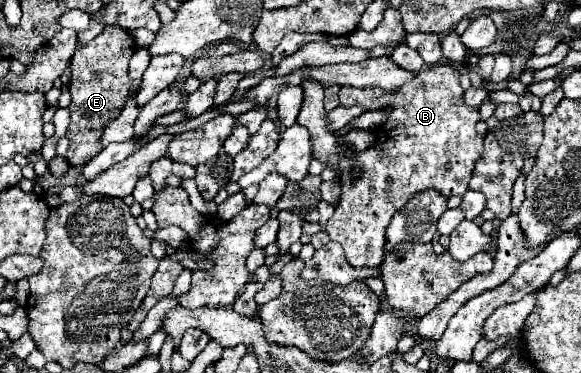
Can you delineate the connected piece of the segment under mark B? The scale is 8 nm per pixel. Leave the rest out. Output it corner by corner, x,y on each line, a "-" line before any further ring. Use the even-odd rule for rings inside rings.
451,64
423,68
413,82
395,92
341,86
339,100
341,106
389,110
387,120
375,130
371,148
355,152
355,160
343,160
343,176
339,178
341,198
325,226
329,238
343,246
351,266
377,268
383,262
385,228
407,200
429,188
447,198
467,192
473,164
483,152
483,136
475,130
481,118
477,108
465,104
463,88
459,86
459,70
-
351,166
359,166
361,176
351,176

